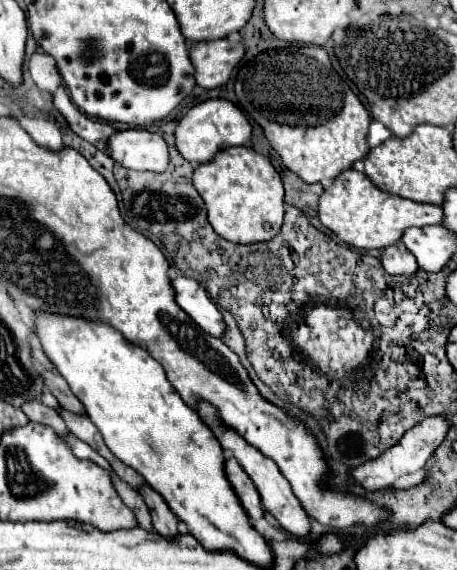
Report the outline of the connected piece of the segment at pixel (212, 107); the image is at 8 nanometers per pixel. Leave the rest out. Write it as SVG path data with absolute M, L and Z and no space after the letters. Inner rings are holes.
M207 99L191 107L175 129L175 147L191 165L201 165L211 161L213 155L225 147L245 145L251 139L251 123L243 111L225 99Z

